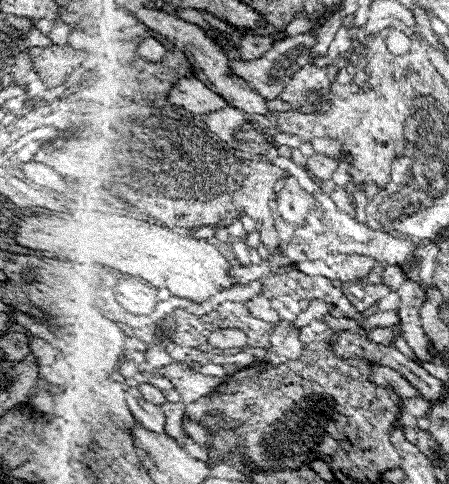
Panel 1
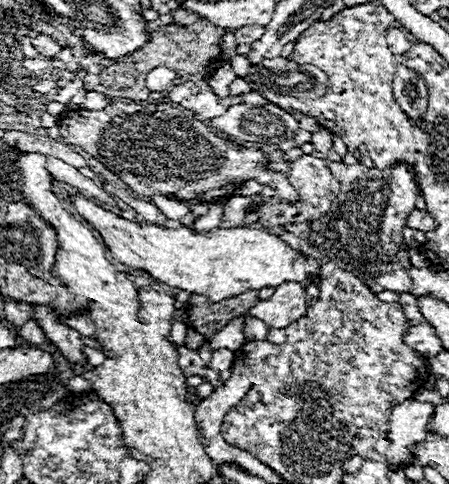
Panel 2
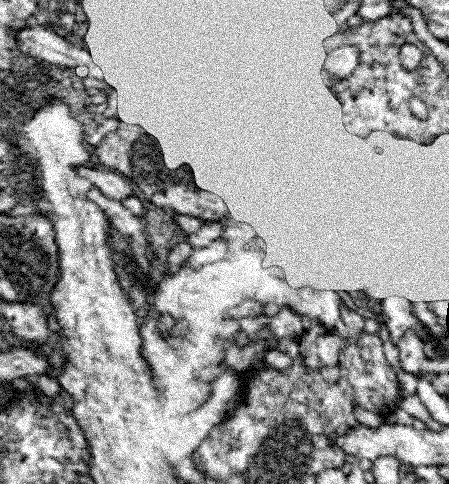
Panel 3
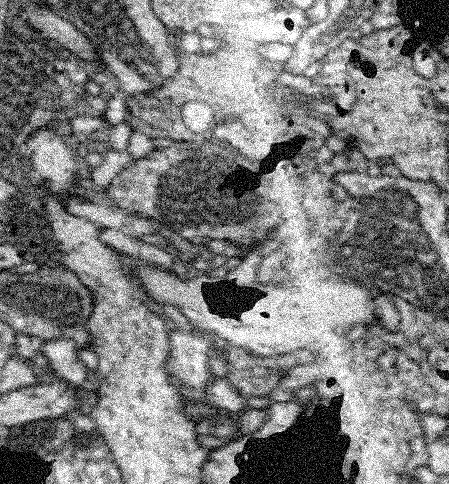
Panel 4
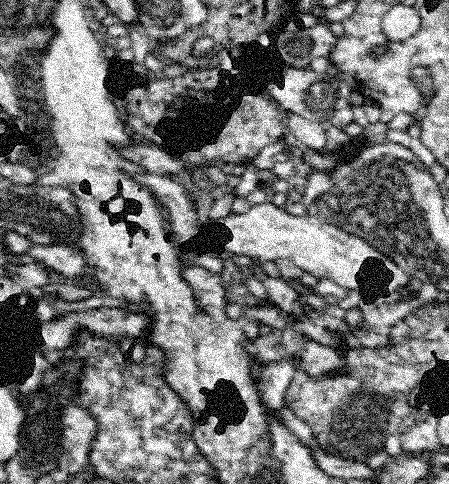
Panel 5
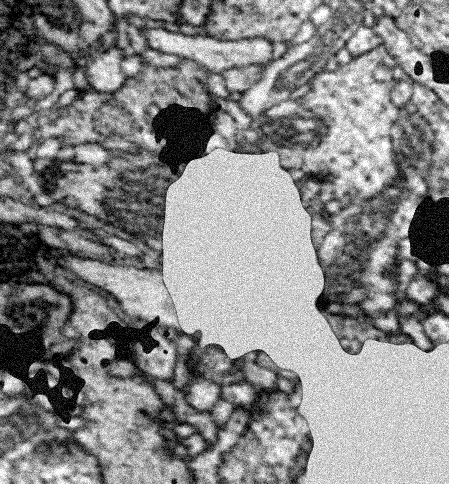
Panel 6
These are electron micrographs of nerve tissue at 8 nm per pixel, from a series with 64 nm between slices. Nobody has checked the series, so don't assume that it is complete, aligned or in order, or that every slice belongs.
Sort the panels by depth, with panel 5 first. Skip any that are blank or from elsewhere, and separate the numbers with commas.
5, 3, 4, 2, 6, 1

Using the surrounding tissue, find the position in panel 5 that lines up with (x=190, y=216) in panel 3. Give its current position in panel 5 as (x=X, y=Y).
(x=234, y=166)

